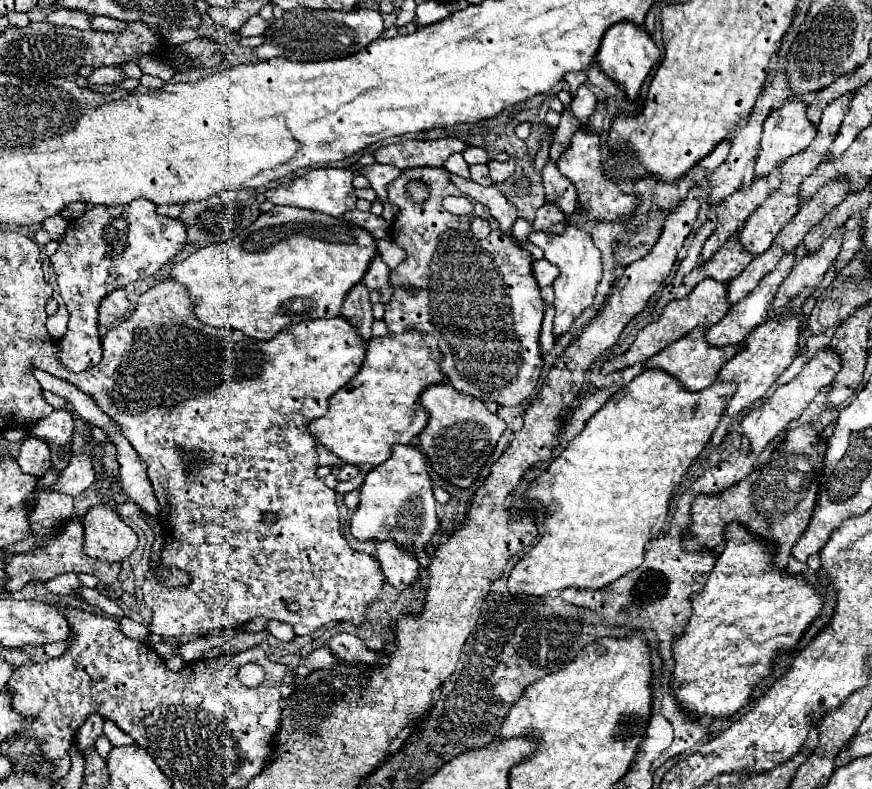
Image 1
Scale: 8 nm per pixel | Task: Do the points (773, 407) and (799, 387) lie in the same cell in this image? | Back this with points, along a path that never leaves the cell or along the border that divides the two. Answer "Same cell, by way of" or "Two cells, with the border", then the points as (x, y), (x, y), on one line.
Same cell, by way of (785, 396)

